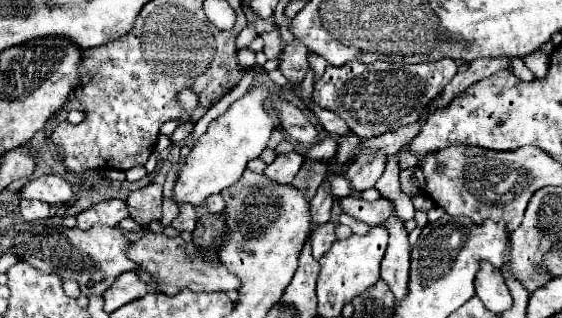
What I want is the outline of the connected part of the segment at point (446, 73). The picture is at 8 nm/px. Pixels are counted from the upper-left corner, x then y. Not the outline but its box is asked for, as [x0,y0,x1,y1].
[315,59,457,139]

